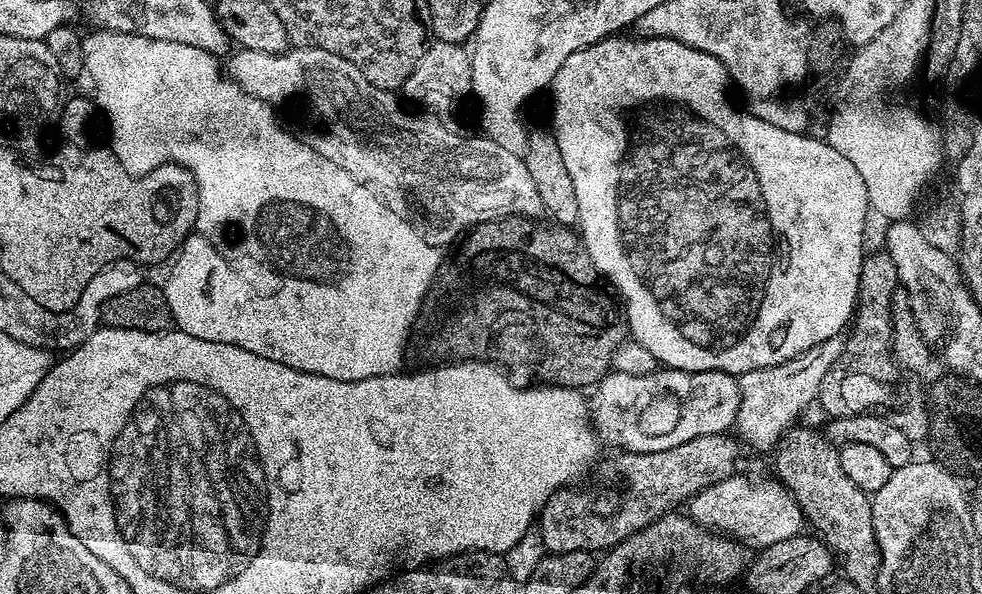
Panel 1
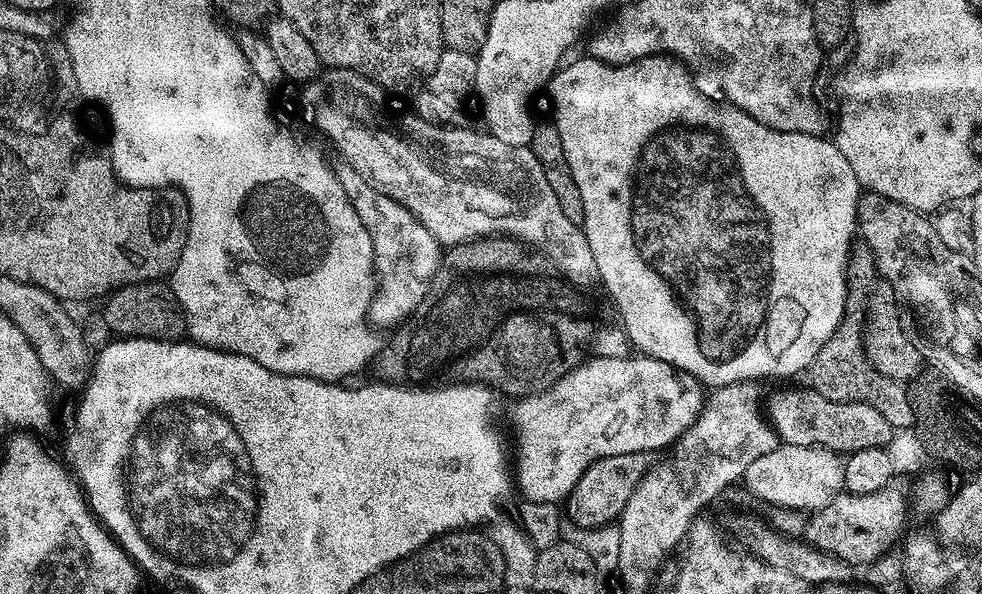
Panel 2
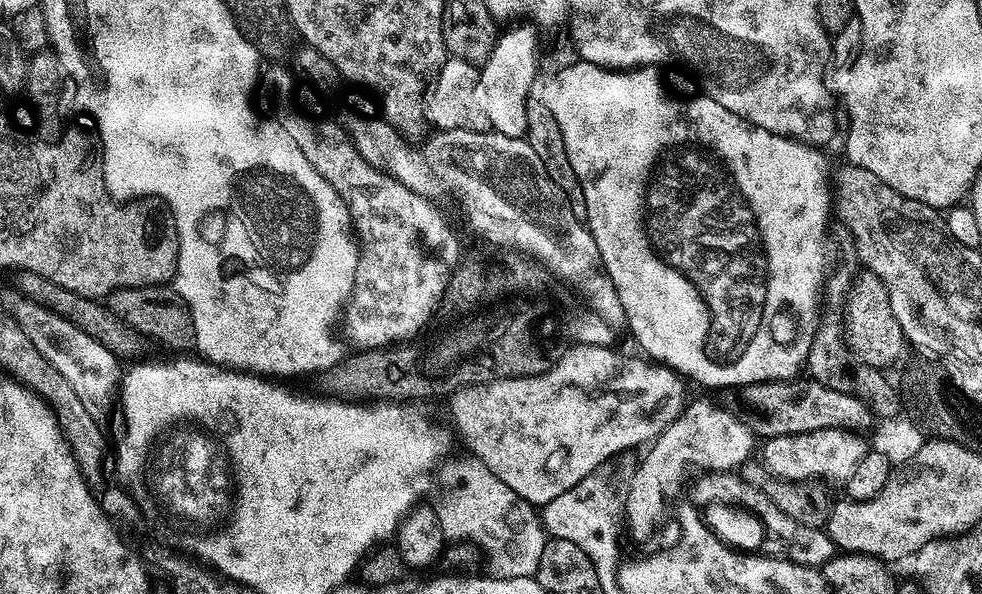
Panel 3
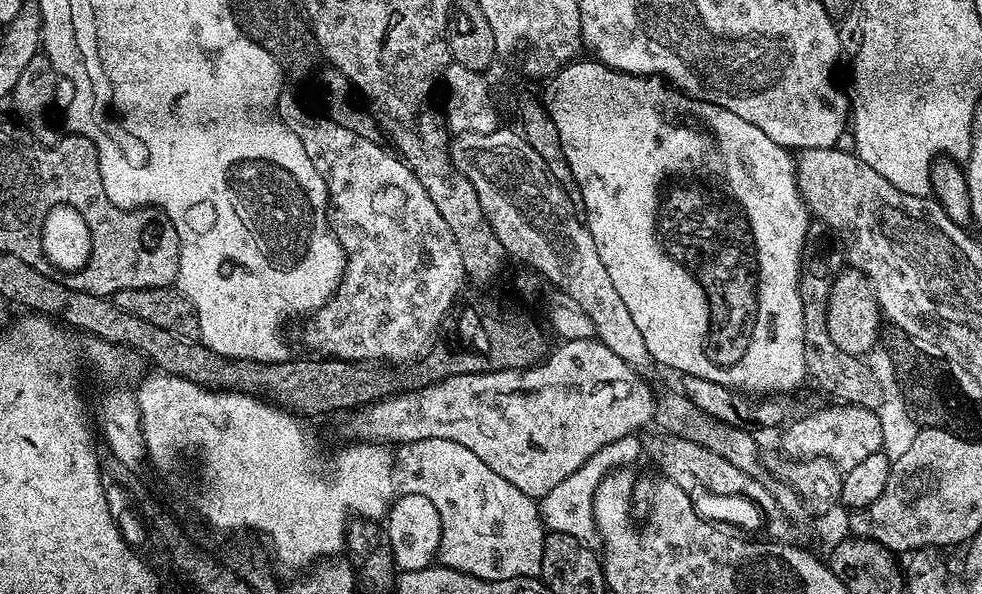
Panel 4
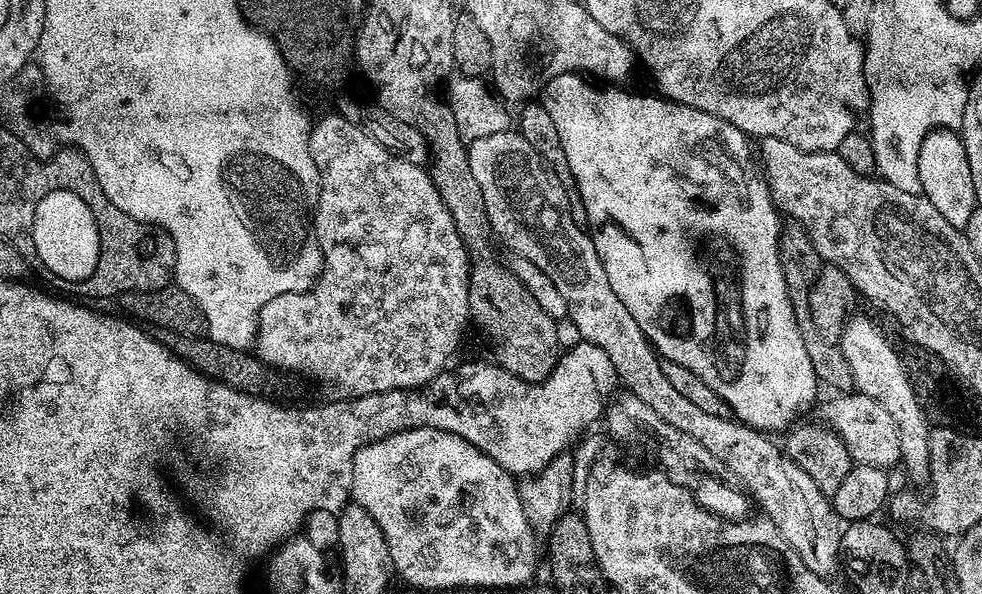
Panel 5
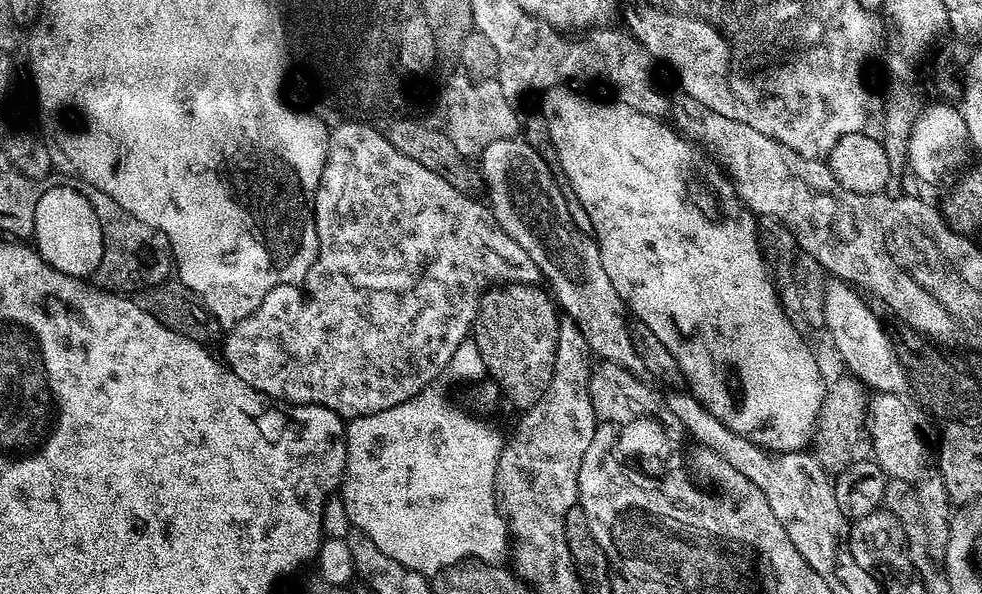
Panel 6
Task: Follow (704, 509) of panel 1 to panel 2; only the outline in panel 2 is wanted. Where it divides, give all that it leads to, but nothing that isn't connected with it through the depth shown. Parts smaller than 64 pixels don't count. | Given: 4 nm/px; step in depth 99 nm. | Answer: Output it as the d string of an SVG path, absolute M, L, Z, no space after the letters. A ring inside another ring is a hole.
M781 443L770 454L762 454L746 466L742 484L752 496L773 509L788 509L799 514L817 512L826 502L845 491L844 460L825 448L807 448Z

